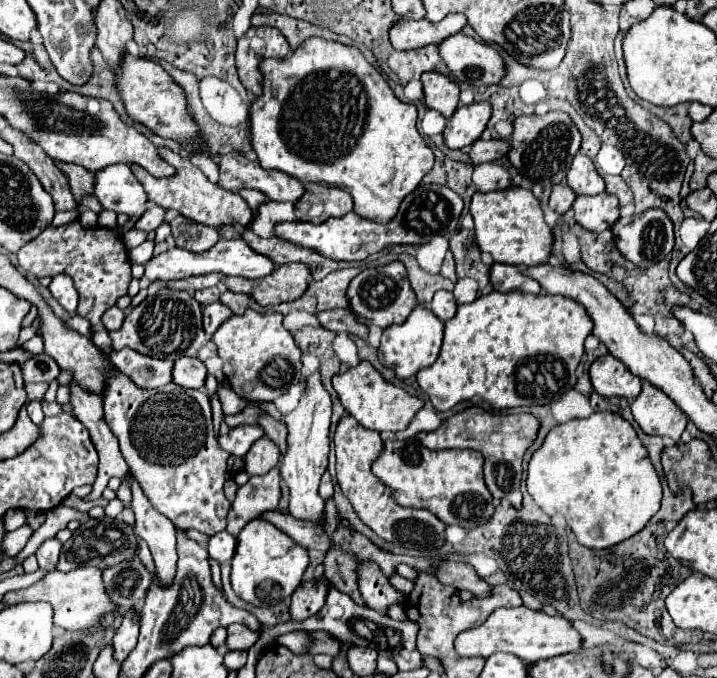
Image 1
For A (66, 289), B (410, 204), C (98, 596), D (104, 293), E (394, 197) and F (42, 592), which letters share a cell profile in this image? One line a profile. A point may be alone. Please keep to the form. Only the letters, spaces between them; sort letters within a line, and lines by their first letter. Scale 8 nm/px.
A
B
C F
D
E

